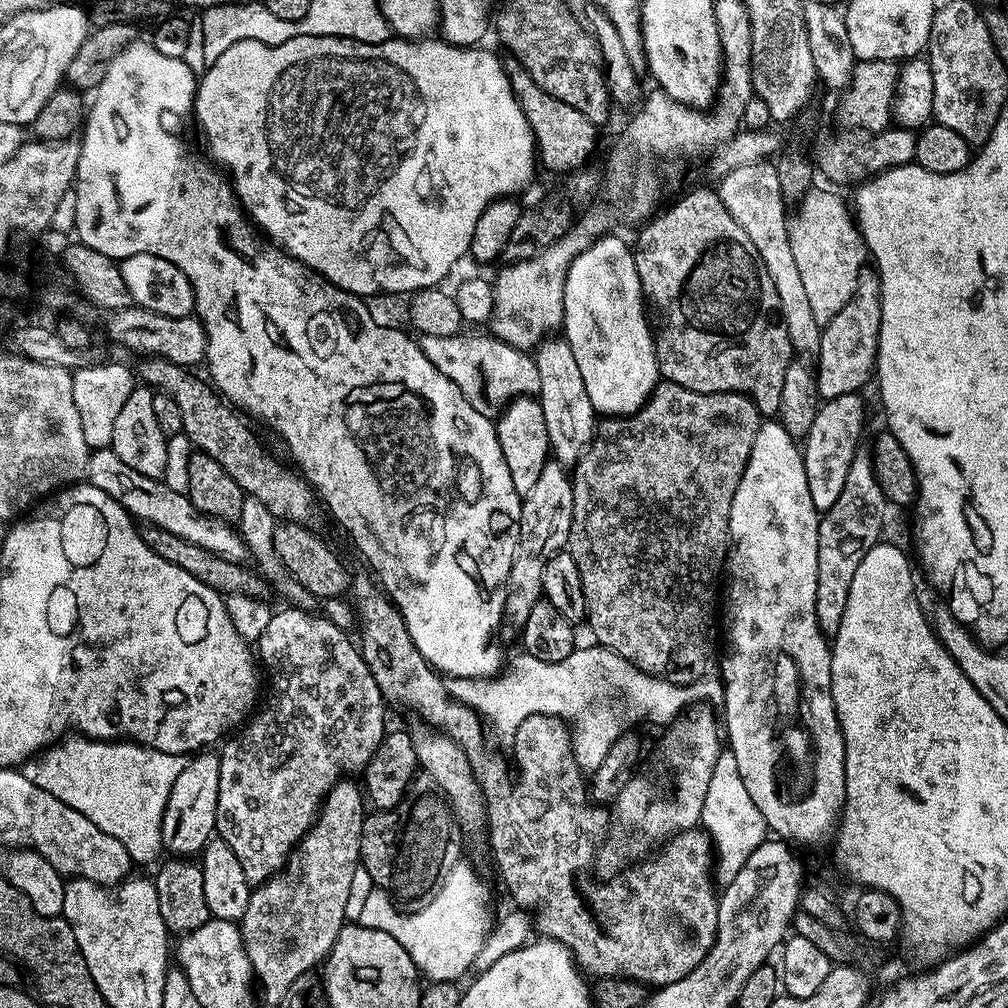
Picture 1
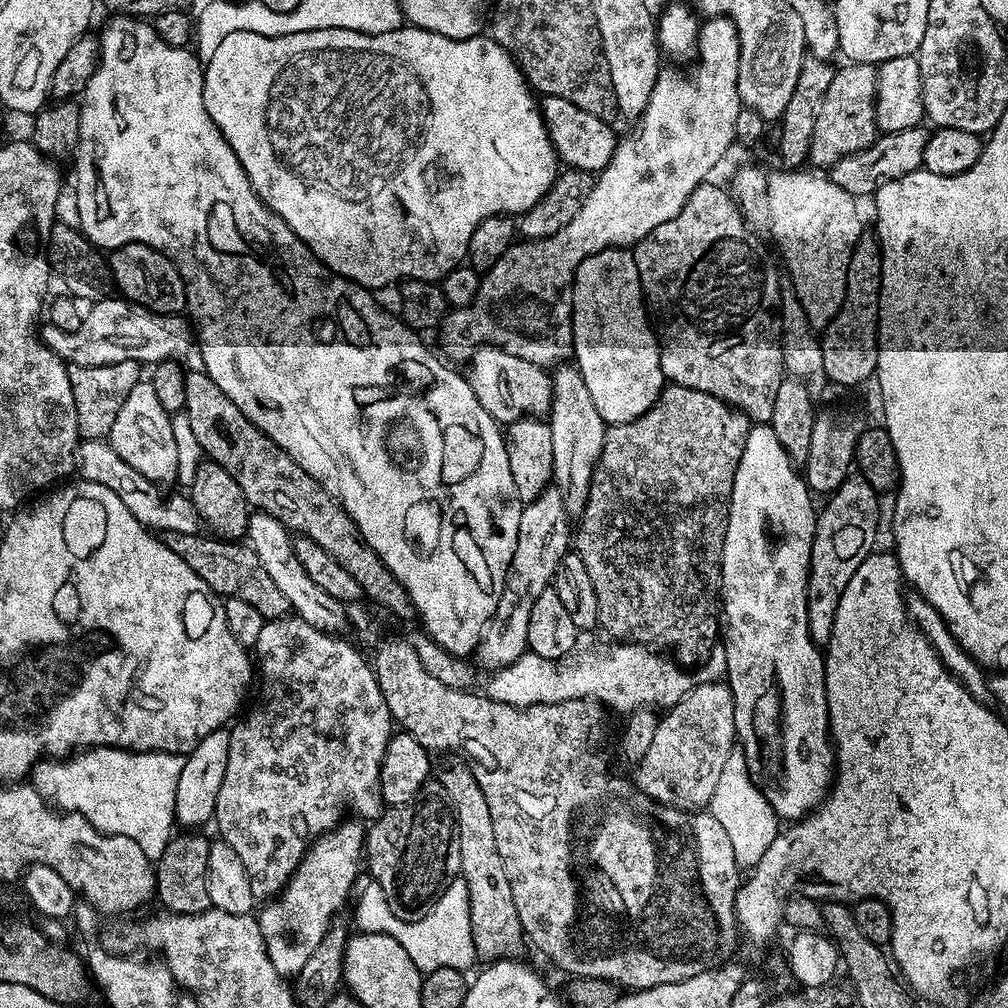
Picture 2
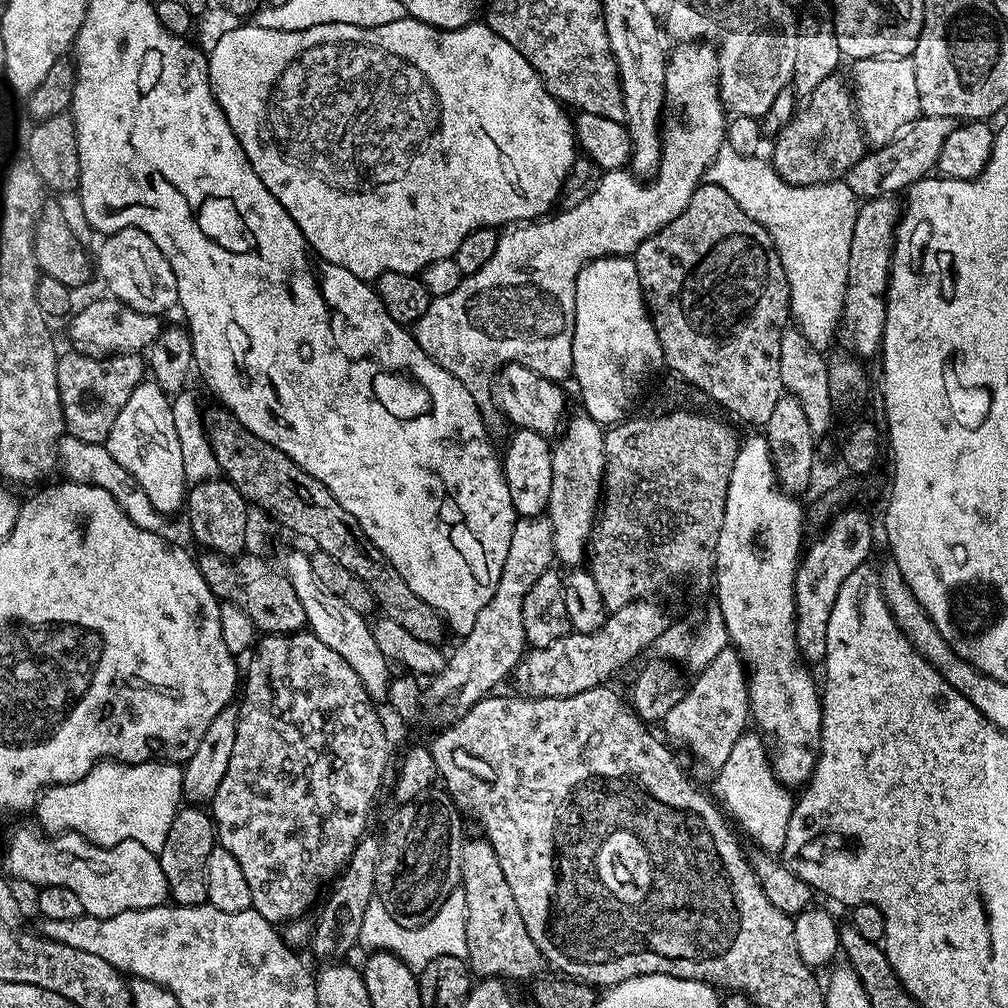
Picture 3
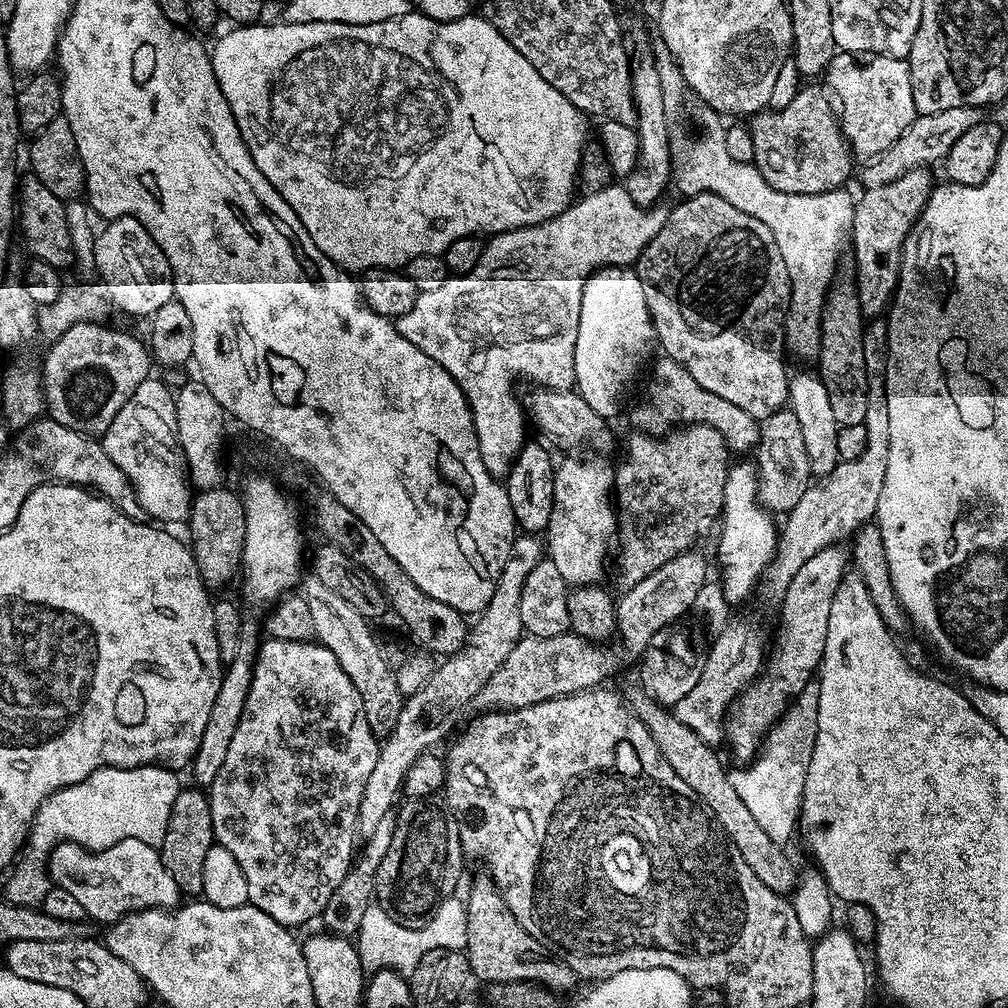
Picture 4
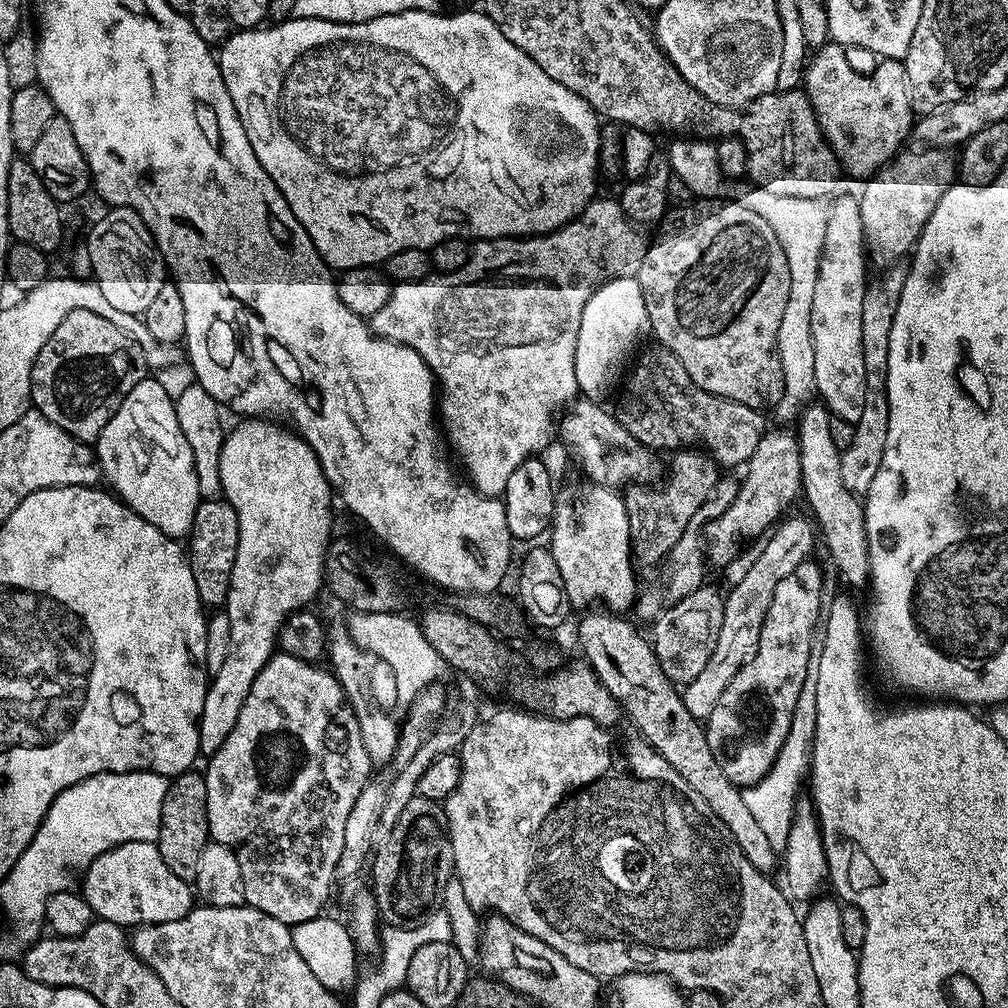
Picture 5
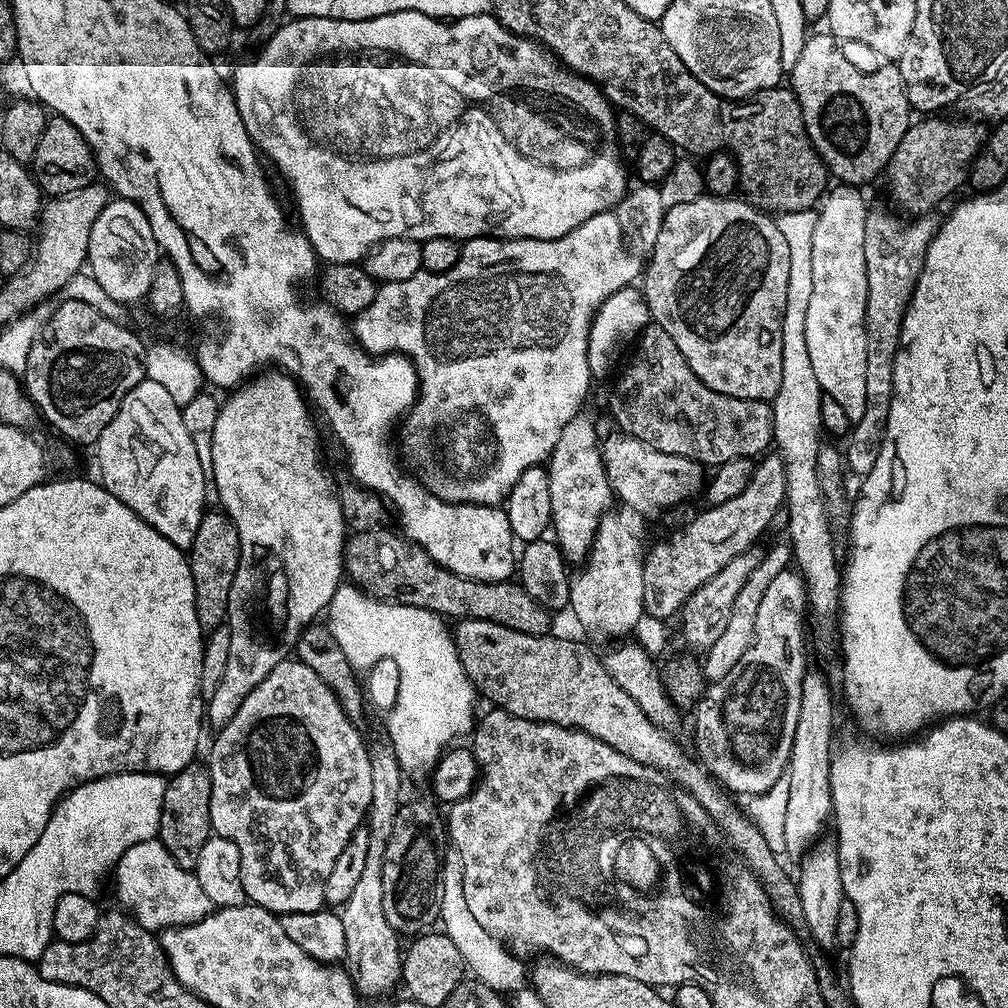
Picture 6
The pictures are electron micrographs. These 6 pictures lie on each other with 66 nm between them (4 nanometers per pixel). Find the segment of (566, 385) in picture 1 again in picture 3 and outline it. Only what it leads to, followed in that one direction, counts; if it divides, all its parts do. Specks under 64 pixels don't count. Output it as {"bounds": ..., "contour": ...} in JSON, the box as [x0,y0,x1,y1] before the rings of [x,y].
{"bounds":[546,414,605,566],"contour":[[[586,414],[579,415],[567,417],[552,449],[554,486],[550,486],[546,515],[554,530],[556,560],[568,564],[564,566],[580,566],[585,563],[604,486],[605,429],[594,418]]]}

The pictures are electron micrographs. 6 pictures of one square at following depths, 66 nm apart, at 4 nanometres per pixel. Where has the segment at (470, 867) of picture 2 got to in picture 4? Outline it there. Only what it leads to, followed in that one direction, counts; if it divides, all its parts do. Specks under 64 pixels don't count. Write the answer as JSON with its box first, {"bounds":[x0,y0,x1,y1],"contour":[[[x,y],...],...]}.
{"bounds":[465,872,578,993],"contour":[[[481,872],[472,882],[465,908],[467,910],[465,956],[470,962],[473,977],[482,984],[534,981],[546,985],[552,991],[565,993],[578,984],[578,977],[564,960],[548,955],[541,943],[532,934],[522,929],[505,899],[486,872]]]}

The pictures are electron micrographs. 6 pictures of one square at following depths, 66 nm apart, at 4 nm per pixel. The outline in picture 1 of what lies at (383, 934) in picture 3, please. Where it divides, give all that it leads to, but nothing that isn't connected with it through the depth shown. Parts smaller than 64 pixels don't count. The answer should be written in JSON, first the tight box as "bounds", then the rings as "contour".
{"bounds":[358,862,494,981],"contour":[[[461,862],[450,870],[450,878],[446,878],[446,886],[438,890],[438,898],[430,906],[426,906],[417,912],[402,912],[396,907],[396,904],[388,895],[386,890],[372,886],[369,892],[365,894],[364,901],[360,904],[360,916],[358,922],[370,930],[382,930],[382,934],[390,934],[406,954],[416,963],[417,969],[429,981],[451,980],[459,981],[459,976],[469,974],[472,963],[478,956],[486,940],[489,929],[493,927],[494,915],[488,909],[488,888],[484,885],[484,880],[471,868],[467,862]]]}

